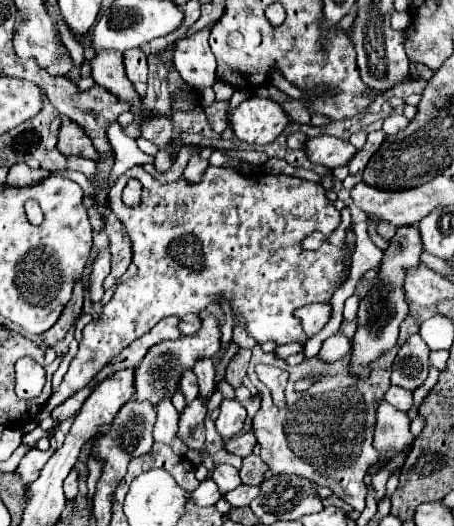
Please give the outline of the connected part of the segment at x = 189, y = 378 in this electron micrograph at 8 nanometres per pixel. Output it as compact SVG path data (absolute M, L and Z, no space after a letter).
M185 370L183 376L181 376L181 382L179 382L179 390L185 394L185 400L191 402L197 398L199 394L199 388L197 388L197 378L193 376L191 370Z

